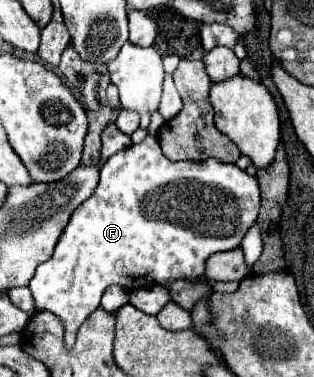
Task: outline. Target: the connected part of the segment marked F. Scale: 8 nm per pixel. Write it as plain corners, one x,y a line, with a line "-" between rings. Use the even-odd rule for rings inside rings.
149,135
143,143
117,151
103,165
95,193
73,211
55,245
53,257
37,267
35,277
29,283
35,307
51,311
61,319
65,327
65,343
71,347
79,325
99,307
101,295
109,285
121,285
127,291
133,291
175,279
199,279
205,275
205,261
213,253
231,251
235,245
241,245
257,215
259,183
253,175
229,163
219,163
217,159
173,163
161,153
157,137
-
171,213
179,215
175,223
171,223

